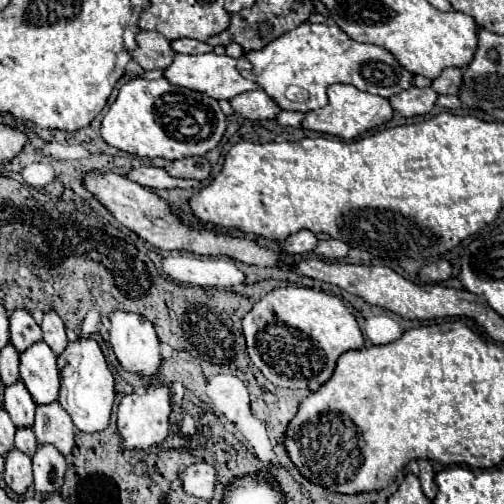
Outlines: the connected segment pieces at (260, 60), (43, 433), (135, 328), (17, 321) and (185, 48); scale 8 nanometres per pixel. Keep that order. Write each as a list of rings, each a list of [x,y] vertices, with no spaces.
[[[303,23],[299,29],[285,33],[271,41],[261,51],[247,53],[253,69],[247,73],[251,81],[259,83],[275,103],[285,111],[313,111],[327,105],[327,89],[333,83],[351,83],[361,91],[393,97],[413,87],[415,73],[401,67],[397,57],[383,47],[353,41],[335,23]]]
[[[59,401],[37,405],[33,431],[37,443],[53,443],[63,455],[67,455],[73,449],[75,425],[69,413],[59,405]]]
[[[121,309],[109,315],[109,343],[127,371],[151,377],[161,365],[159,339],[153,323],[137,313],[125,313]]]
[[[27,309],[11,311],[9,321],[11,321],[11,343],[15,345],[17,351],[23,351],[35,341],[43,339],[41,327],[35,323],[33,315]]]
[[[177,39],[171,43],[171,47],[177,53],[189,53],[189,55],[197,55],[197,53],[211,53],[213,47],[209,43],[197,41],[197,39]]]

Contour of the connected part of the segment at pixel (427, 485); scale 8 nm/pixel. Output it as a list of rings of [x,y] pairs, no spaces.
[[[419,459],[419,467],[421,467],[421,473],[419,473],[419,479],[421,479],[421,487],[423,487],[423,493],[427,495],[427,499],[435,499],[437,495],[437,485],[435,485],[435,469],[431,465],[431,461],[427,459]]]

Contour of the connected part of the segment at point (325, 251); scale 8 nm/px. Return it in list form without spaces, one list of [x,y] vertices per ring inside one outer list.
[[[327,239],[327,241],[319,241],[315,253],[323,255],[327,259],[341,259],[341,257],[345,257],[349,253],[349,249],[351,247],[347,243],[343,243],[343,241],[339,241],[339,239]]]

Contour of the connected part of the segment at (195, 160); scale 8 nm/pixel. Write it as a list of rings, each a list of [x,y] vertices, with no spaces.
[[[185,157],[179,161],[173,161],[171,167],[165,167],[173,177],[185,177],[185,179],[209,179],[211,177],[211,165],[203,157]]]

